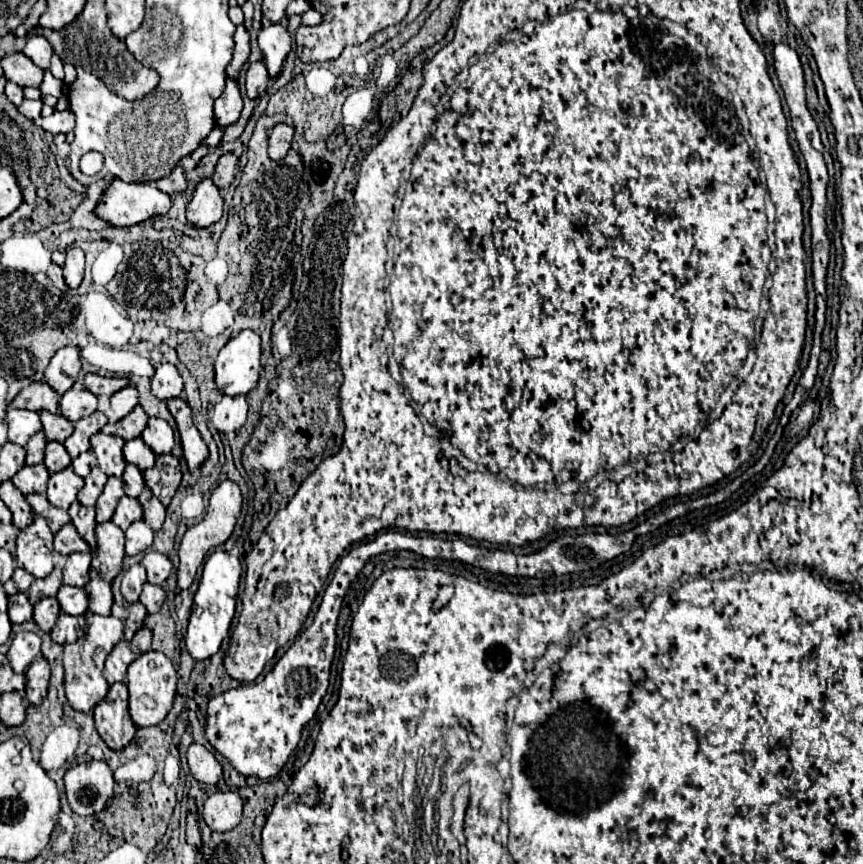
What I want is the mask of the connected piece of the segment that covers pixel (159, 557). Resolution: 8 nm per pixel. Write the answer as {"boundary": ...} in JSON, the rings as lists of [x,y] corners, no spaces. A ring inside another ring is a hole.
{"boundary":[[[146,552],[146,556],[142,558],[142,564],[146,568],[146,574],[148,574],[148,582],[150,584],[156,584],[156,586],[162,586],[164,580],[170,576],[172,572],[172,562],[168,560],[168,556],[160,554],[160,552]]]}

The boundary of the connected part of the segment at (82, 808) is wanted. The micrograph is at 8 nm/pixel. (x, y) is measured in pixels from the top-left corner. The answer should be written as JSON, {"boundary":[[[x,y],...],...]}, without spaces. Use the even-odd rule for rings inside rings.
{"boundary":[[[92,760],[70,768],[64,774],[70,808],[80,816],[92,816],[104,810],[114,794],[112,770],[104,760]]]}

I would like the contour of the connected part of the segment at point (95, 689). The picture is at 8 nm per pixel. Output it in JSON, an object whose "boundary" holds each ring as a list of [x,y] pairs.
{"boundary":[[[88,612],[86,614],[86,634],[78,638],[74,644],[64,646],[64,688],[66,688],[66,700],[68,704],[78,712],[90,712],[96,704],[104,700],[108,694],[108,682],[102,676],[104,660],[114,648],[116,642],[122,640],[124,624],[114,616],[98,616]]]}

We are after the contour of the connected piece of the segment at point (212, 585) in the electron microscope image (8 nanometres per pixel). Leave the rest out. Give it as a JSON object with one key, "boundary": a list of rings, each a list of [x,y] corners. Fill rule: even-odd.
{"boundary":[[[216,550],[208,556],[208,560],[202,568],[202,578],[200,578],[198,590],[194,594],[194,606],[192,606],[192,614],[190,614],[190,622],[188,622],[188,632],[186,632],[186,646],[194,660],[206,660],[212,654],[216,654],[222,640],[226,638],[226,634],[230,630],[230,622],[234,618],[240,574],[242,574],[242,564],[230,552]]]}

